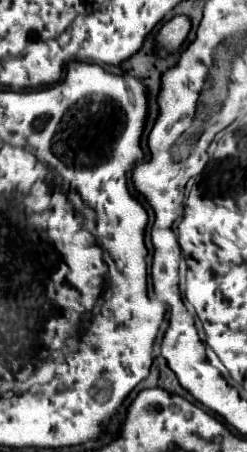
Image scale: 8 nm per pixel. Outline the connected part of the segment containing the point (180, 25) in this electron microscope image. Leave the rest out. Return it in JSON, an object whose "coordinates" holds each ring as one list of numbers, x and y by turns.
{"coordinates":[[174,16,172,20,164,22,160,32,156,34,156,48,154,48,156,54,160,52,160,48,170,48,168,54,174,54,182,46,188,30,190,30,190,20,186,16]]}

